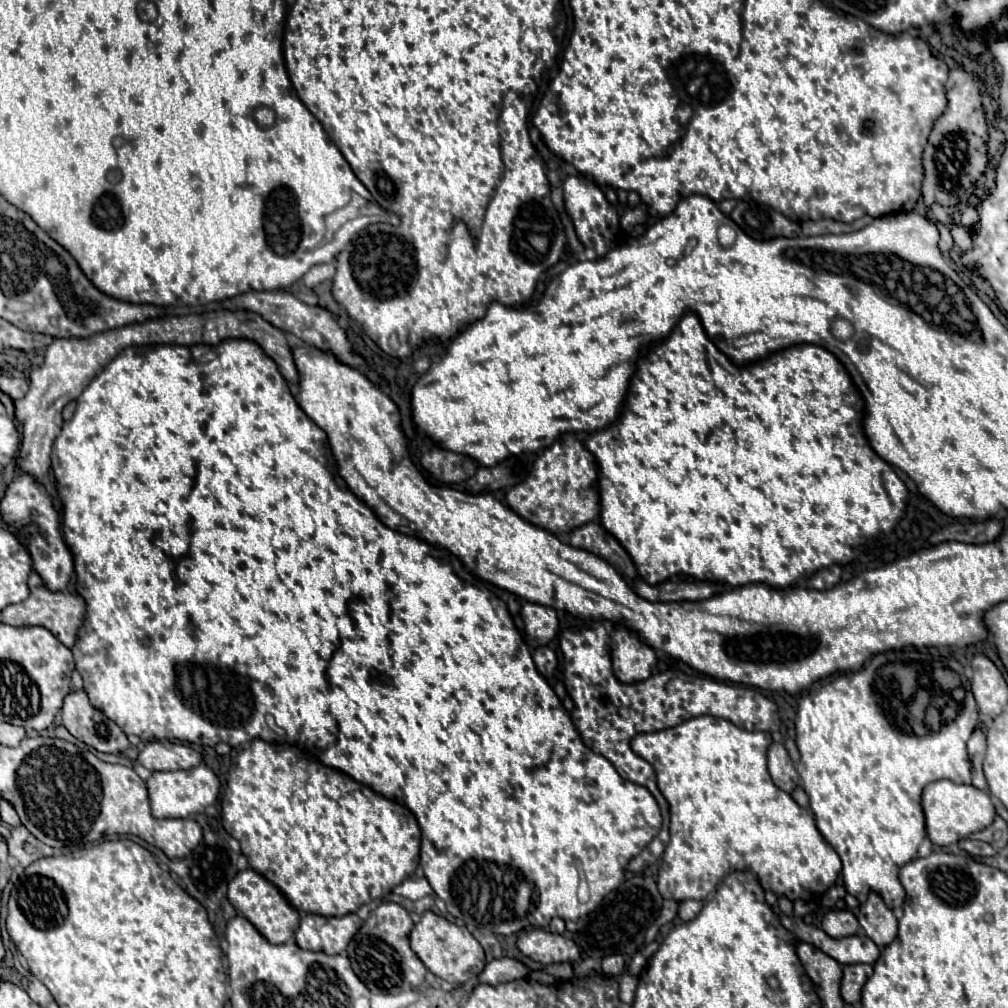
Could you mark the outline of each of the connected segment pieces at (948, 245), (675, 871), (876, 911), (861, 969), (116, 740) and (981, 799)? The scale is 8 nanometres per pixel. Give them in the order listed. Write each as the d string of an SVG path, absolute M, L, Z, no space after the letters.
M938 222L938 228L940 228L940 244L938 244L938 246L940 246L942 254L948 254L948 252L954 248L954 240L952 240L948 228L946 228L942 222Z
M712 716L690 718L674 728L632 738L632 750L654 766L656 784L670 804L670 842L658 870L658 892L664 900L706 900L728 872L744 868L758 874L764 890L774 890L788 900L808 898L816 902L836 882L842 870L838 854L818 832L814 816L780 790L768 774L766 750L770 742L768 732L748 732Z
M870 894L866 904L862 904L858 912L858 922L864 928L866 936L880 948L888 946L898 932L896 916L886 908L878 894Z
M850 964L842 968L844 976L842 976L842 998L848 1004L856 1004L860 1000L860 990L866 982L866 978L872 974L872 966L868 964Z
M84 690L70 692L64 698L62 722L74 738L96 748L98 752L120 754L130 746L126 734L100 710L90 706Z
M938 780L924 788L922 810L926 818L926 838L936 846L950 846L974 832L984 830L996 818L990 796L968 784L954 784L950 780Z

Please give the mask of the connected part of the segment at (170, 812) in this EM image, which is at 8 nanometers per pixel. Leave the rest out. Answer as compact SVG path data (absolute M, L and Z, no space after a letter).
M196 766L190 770L176 770L176 772L154 772L146 782L150 794L150 806L154 818L188 818L192 814L200 814L206 806L214 804L218 798L220 782L216 774L206 766Z

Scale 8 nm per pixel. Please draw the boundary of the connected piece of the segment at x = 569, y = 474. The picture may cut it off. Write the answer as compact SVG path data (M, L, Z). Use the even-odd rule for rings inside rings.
M574 434L560 436L552 446L548 446L534 462L530 476L522 484L512 486L506 494L508 506L518 516L552 534L568 534L578 526L594 522L600 512L598 500L594 456Z

